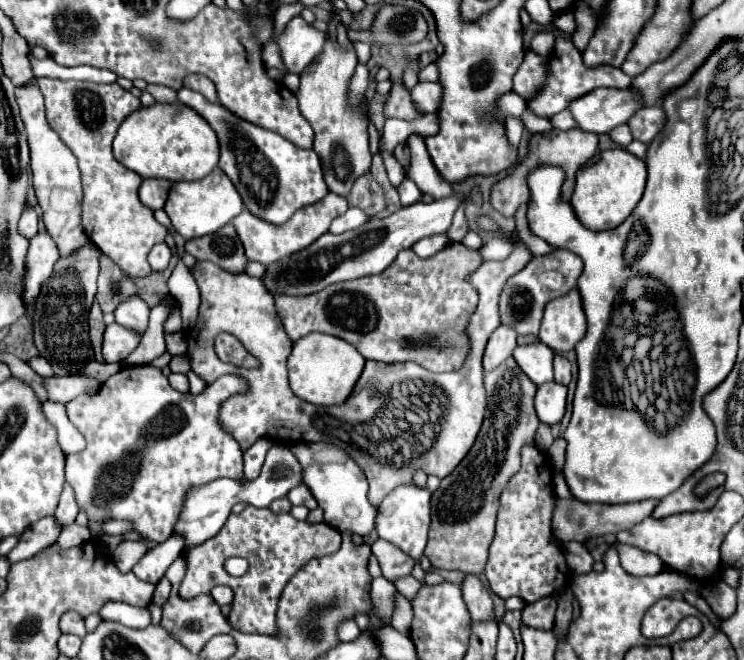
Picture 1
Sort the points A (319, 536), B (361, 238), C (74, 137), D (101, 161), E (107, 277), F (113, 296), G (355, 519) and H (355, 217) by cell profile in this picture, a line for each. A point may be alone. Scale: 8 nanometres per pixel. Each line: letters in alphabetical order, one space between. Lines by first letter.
A
B
C D
E F
G
H

